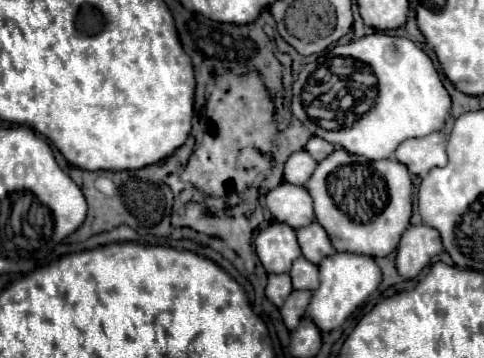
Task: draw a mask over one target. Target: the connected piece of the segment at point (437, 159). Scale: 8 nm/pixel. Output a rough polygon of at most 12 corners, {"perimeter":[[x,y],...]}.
{"perimeter":[[441,133],[407,139],[395,157],[409,173],[425,177],[447,165]]}

